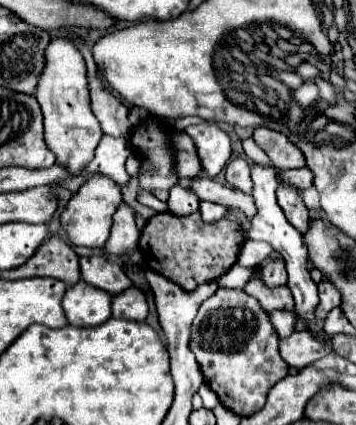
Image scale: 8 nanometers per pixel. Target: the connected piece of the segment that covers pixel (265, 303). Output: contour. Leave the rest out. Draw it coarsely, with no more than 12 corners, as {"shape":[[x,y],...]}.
{"shape":[[261,278],[245,286],[267,312],[293,312],[287,286],[267,288]]}

